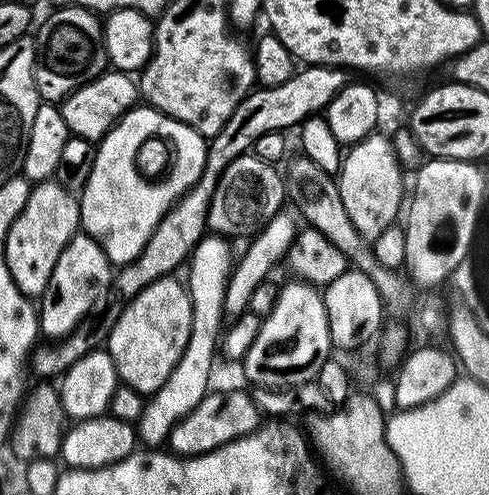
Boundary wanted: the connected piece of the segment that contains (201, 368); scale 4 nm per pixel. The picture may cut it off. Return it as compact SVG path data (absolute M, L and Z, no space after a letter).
M208 234L191 252L191 259L185 268L185 287L191 294L193 310L191 333L177 366L173 366L173 374L165 378L165 386L161 386L161 390L150 393L137 421L138 439L142 443L144 440L148 449L155 450L166 445L170 441L173 426L177 426L177 422L181 422L181 418L185 418L185 414L197 406L197 402L204 400L212 387L211 371L215 368L215 352L217 356L221 333L225 328L223 303L233 267L231 248L227 244L230 243L224 237Z

